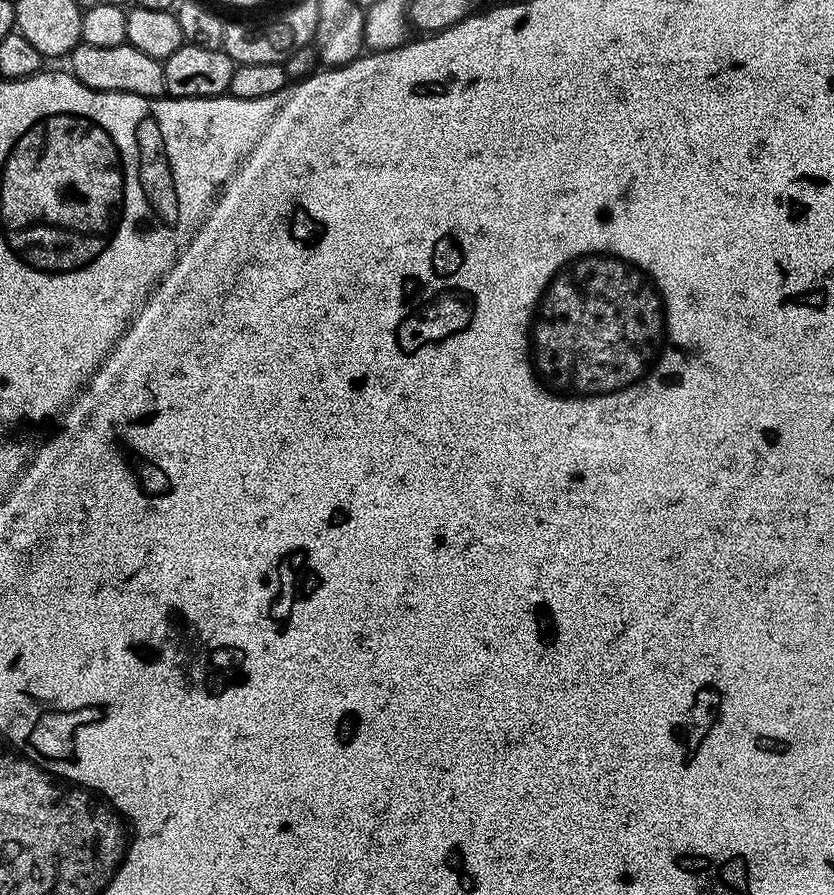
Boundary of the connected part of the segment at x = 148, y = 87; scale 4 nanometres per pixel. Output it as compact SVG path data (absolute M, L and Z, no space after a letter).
M80 42L67 54L66 61L70 75L96 92L129 92L157 98L165 95L163 63L150 58L150 54L142 54L142 50L133 44L125 42L118 46L90 46Z

